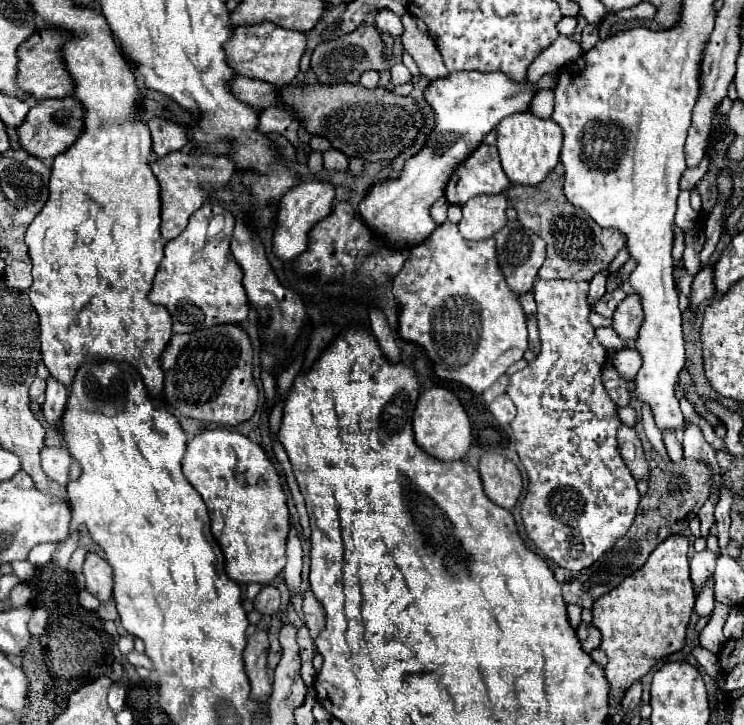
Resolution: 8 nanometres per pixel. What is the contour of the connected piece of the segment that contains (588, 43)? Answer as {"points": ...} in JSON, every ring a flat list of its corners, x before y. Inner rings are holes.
{"points":[[586,25,584,31,582,31,582,51,590,51,596,43,598,43,600,35,598,35,598,25]]}

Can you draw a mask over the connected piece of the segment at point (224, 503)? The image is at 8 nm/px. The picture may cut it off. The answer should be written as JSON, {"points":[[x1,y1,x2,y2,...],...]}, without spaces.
{"points":[[230,429,204,431,188,441,186,455,182,459,182,471,184,477,202,495,210,511,212,533,218,539,222,553,226,557,226,575,236,583,250,583,250,581,256,581,260,585,272,583,286,563,286,535,290,531,290,521,280,473,270,463,262,447]]}

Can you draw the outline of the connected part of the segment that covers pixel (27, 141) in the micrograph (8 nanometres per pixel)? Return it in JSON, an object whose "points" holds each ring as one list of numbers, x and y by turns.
{"points":[[62,97,62,99,50,99,50,101,38,101,26,121,18,127,18,141,20,147,26,149,30,155,38,159,54,159,58,153,66,151,84,131,84,107,74,97]]}

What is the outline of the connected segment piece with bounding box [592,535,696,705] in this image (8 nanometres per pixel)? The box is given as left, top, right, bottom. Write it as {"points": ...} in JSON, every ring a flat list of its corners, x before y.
{"points":[[672,535,650,553,650,559,634,575,594,601,592,623,600,629,600,649,608,655,606,679,610,683,610,705,620,705,636,679,684,647,694,597,688,573,688,539]]}

